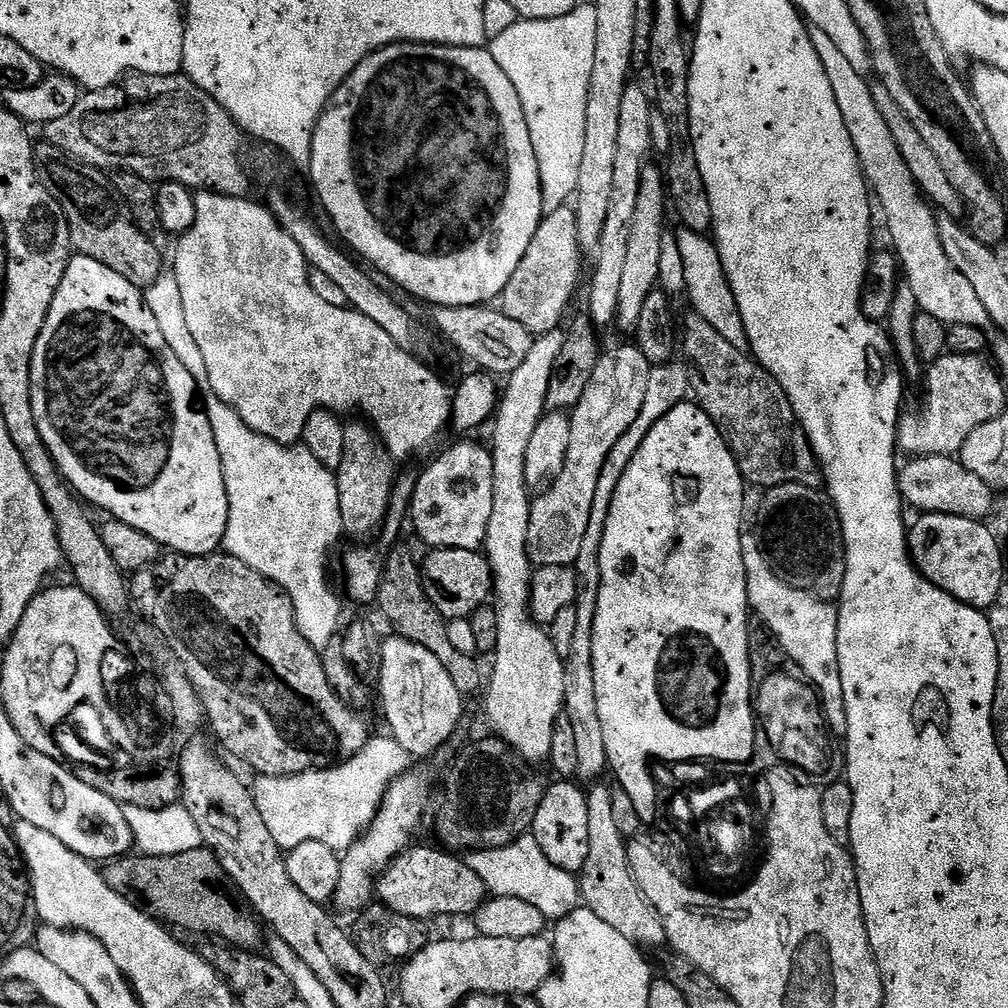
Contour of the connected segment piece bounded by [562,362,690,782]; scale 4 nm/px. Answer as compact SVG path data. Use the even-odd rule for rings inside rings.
M684 362L658 364L650 370L650 378L646 378L646 402L642 402L642 410L638 410L638 418L614 442L614 450L606 454L606 462L602 462L602 474L598 474L598 487L594 490L594 503L590 506L590 523L586 526L586 535L582 538L582 550L578 550L578 558L574 558L571 568L574 570L574 590L576 591L576 625L570 654L564 656L564 673L566 674L566 694L562 715L570 718L570 726L574 726L576 753L578 754L578 770L576 776L581 781L596 782L603 772L609 771L606 758L606 738L602 738L602 722L598 722L598 694L594 694L594 618L598 614L598 590L602 590L602 574L600 573L600 551L602 550L602 534L606 530L606 518L610 518L610 502L614 502L614 490L618 490L618 482L622 482L622 474L626 474L626 466L630 466L630 458L638 454L638 446L646 442L646 434L674 410L674 406L685 403L690 396L688 365Z

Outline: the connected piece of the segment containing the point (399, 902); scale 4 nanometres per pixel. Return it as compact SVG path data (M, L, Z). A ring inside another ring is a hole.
M436 848L404 849L375 881L374 892L379 903L398 914L425 922L432 922L435 916L471 917L476 913L486 899L484 883L459 855Z

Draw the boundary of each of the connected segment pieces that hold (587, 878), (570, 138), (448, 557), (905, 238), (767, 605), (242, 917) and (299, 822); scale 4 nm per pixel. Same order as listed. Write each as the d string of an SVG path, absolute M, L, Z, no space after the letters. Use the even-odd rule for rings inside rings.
M596 782L587 789L590 810L590 854L586 854L584 869L578 874L579 899L602 922L609 924L622 938L641 949L665 947L668 935L656 905L642 894L628 861L626 838L614 823L611 805L612 788L604 782Z
M577 3L570 14L549 20L517 19L510 30L498 34L490 41L494 62L502 66L506 78L514 82L522 110L526 114L526 126L530 126L530 142L534 142L534 154L538 158L542 210L545 216L565 207L575 197L578 186L578 169L582 162L582 149L586 142L586 94L590 90L590 70L594 70L594 37L598 35L598 14L591 3Z
M434 548L429 551L423 564L420 565L420 581L426 590L426 598L444 615L444 619L467 620L474 610L485 607L492 596L492 571L488 557L480 550L458 550L457 548Z
M812 28L811 34L814 50L818 50L818 58L826 70L826 78L830 78L834 102L838 102L838 110L842 110L846 130L854 142L860 169L879 207L880 204L884 207L884 224L888 227L896 259L900 261L903 279L910 290L914 290L914 298L918 298L920 310L934 314L934 318L949 326L957 324L987 329L990 321L986 306L982 306L974 286L970 286L970 282L966 282L966 278L952 265L950 258L946 258L946 250L942 250L940 241L937 215L935 217L932 214L933 209L922 199L922 193L890 134L890 126L886 126L886 118L882 118L874 102L873 87L864 81L867 79L861 72L850 66L850 61L838 51L834 42L830 42L828 35L822 34L822 30L817 28Z
M755 539L744 540L742 546L744 555L744 566L746 568L746 586L748 587L748 606L758 619L765 625L776 643L779 651L785 657L787 655L802 673L803 679L816 689L816 695L820 697L820 706L824 710L824 718L827 727L833 737L846 737L846 710L844 709L844 699L842 698L842 678L840 677L840 667L838 666L838 618L840 617L837 605L827 600L819 600L802 590L794 590L782 582L770 570L766 558L760 553L760 546Z
M207 846L173 856L121 856L119 860L107 861L102 875L106 886L110 886L114 894L122 894L126 902L173 929L185 928L188 932L208 936L204 938L215 938L241 952L256 952L260 939L261 944L265 939L261 921Z
M373 735L367 746L345 764L331 768L321 768L319 772L303 772L297 776L262 776L255 777L256 784L251 785L252 797L262 814L262 822L270 830L271 837L283 850L302 846L302 842L322 842L330 846L337 854L343 854L372 825L372 819L380 808L382 798L392 781L403 776L410 768L410 757L391 735Z

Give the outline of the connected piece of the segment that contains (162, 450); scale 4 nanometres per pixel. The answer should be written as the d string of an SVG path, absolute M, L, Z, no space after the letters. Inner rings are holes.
M73 255L66 266L62 286L58 286L58 294L54 294L50 314L46 314L42 334L38 334L38 342L32 355L30 398L34 402L34 422L38 422L38 434L42 434L42 442L59 466L60 475L81 501L89 500L94 507L108 512L104 514L111 519L126 522L126 526L134 526L134 530L142 530L142 534L150 534L150 538L154 538L154 542L158 542L161 549L171 550L181 556L212 555L223 545L230 518L230 502L226 494L226 478L222 474L222 458L218 454L218 444L214 442L214 430L208 421L207 411L199 412L196 409L196 388L197 380L192 377L190 370L186 370L186 366L182 366L182 362L178 362L178 354L170 350L158 321L144 303L141 289L126 282L126 278L110 270L110 266L102 266L102 262L89 256Z

